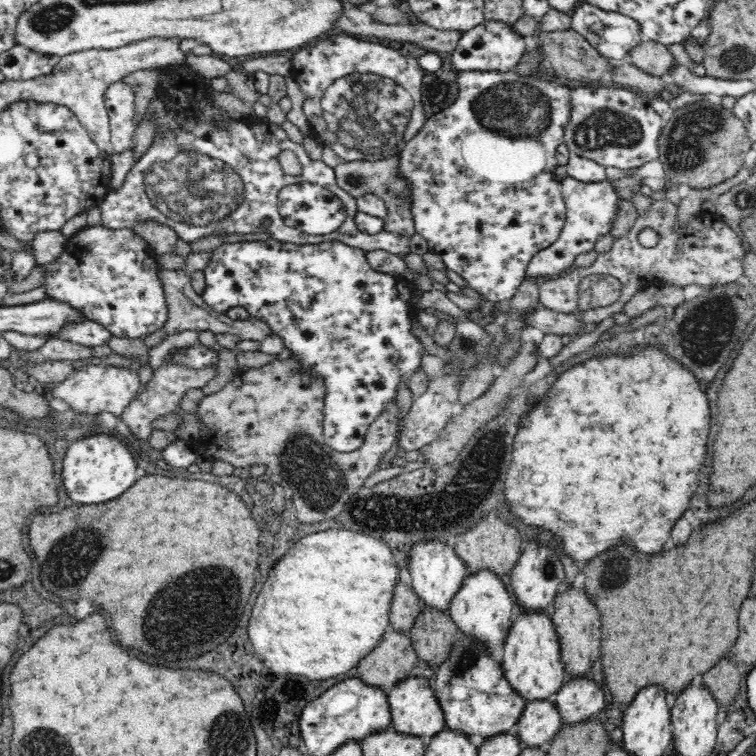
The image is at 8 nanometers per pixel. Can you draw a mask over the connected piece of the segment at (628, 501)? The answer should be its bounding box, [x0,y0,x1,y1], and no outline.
[506,347,710,562]

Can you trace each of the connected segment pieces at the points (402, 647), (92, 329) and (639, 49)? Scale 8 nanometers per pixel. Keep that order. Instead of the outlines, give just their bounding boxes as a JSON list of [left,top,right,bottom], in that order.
[[358,626,417,693],[47,320,113,347],[628,38,676,80]]

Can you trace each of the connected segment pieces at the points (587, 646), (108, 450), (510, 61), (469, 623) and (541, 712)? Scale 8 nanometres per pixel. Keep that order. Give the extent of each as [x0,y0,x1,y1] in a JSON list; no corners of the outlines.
[[551,589,601,676],[61,429,144,504],[450,21,526,72],[448,569,514,650],[517,698,562,748]]

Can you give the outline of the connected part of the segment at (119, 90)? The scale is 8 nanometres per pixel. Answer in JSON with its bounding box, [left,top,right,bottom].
[104,81,137,154]

